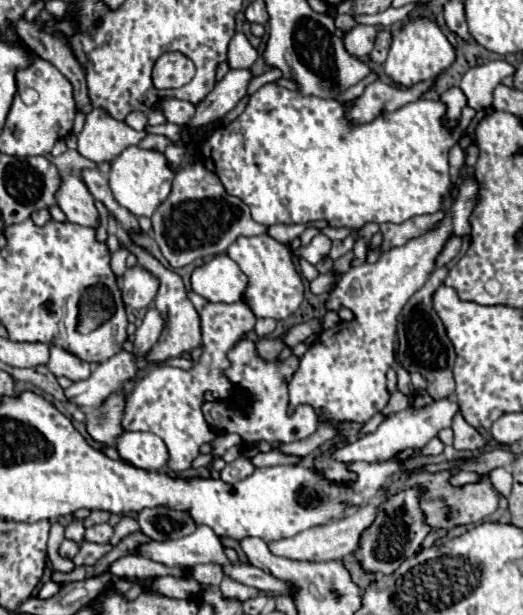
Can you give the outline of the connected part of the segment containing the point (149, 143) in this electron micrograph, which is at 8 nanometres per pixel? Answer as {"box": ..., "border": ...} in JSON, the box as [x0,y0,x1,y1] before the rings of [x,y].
{"box":[139,134,171,152],"border":[[[149,134],[149,136],[145,136],[145,138],[139,142],[139,148],[165,152],[165,148],[167,148],[169,144],[171,144],[171,140],[169,140],[167,136],[155,136],[155,134]]]}

